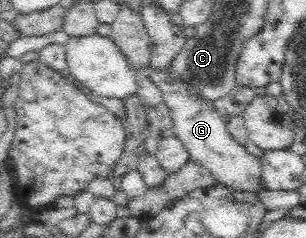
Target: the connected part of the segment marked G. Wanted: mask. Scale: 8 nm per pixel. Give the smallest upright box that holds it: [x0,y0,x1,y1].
[145,67,266,195]

